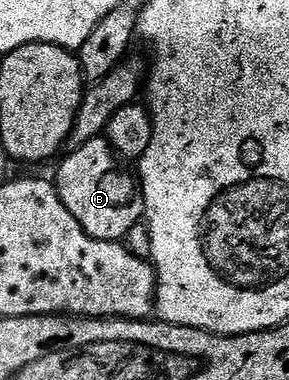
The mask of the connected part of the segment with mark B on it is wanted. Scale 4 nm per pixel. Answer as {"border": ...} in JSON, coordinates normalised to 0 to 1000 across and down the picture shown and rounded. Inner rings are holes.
{"border":[[[363,363],[322,366],[304,371],[304,382],[277,382],[277,392],[239,400],[225,411],[232,418],[201,439],[201,471],[194,489],[208,529],[277,582],[277,592],[325,629],[405,639],[433,632],[436,616],[460,603],[474,587],[495,584],[498,547],[488,521],[471,518],[481,511],[484,492],[471,479],[467,463],[433,450],[426,421],[412,416],[391,387],[367,374]]]}

